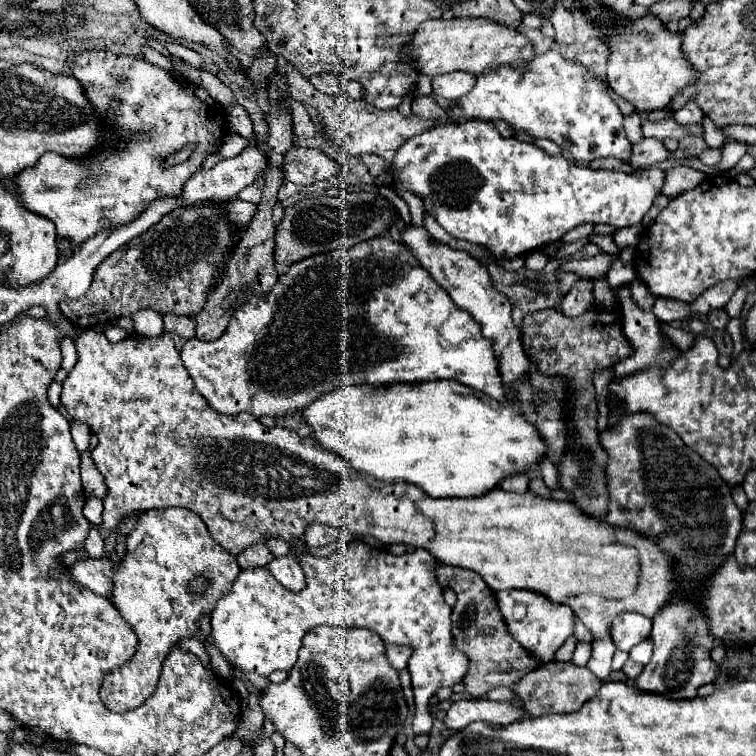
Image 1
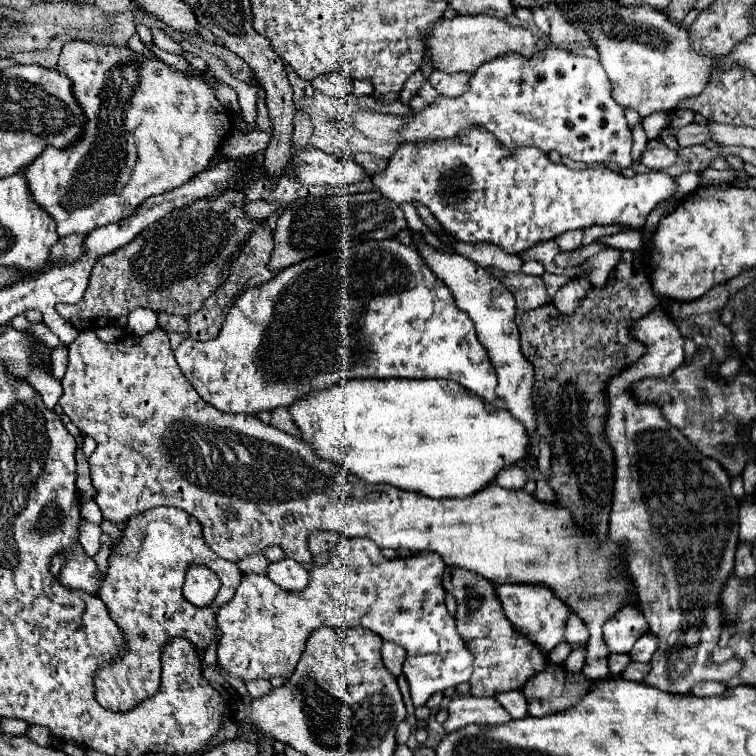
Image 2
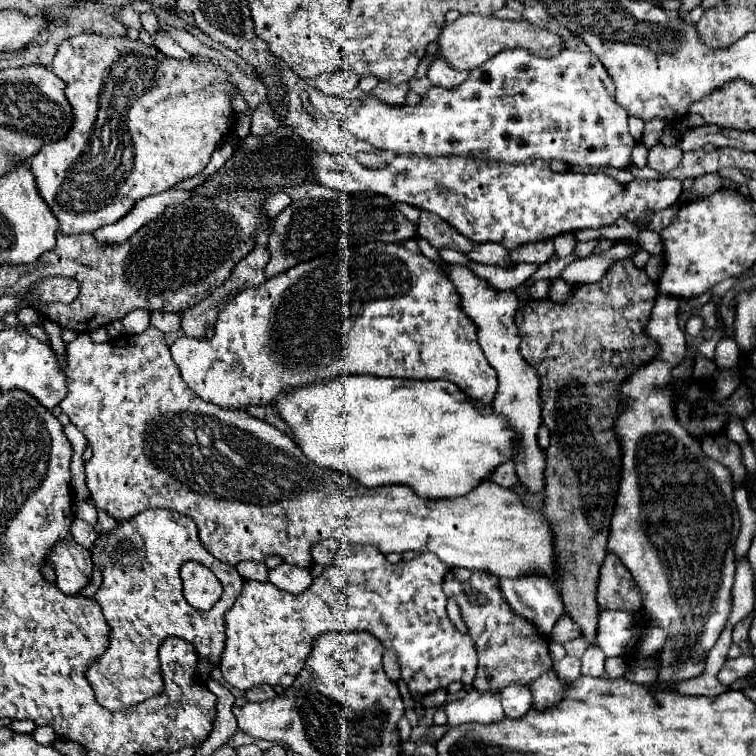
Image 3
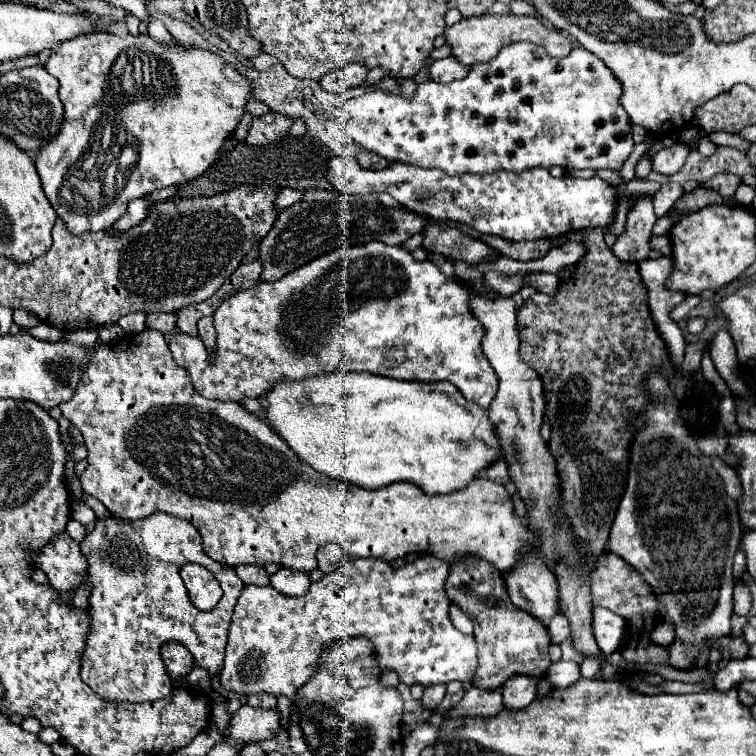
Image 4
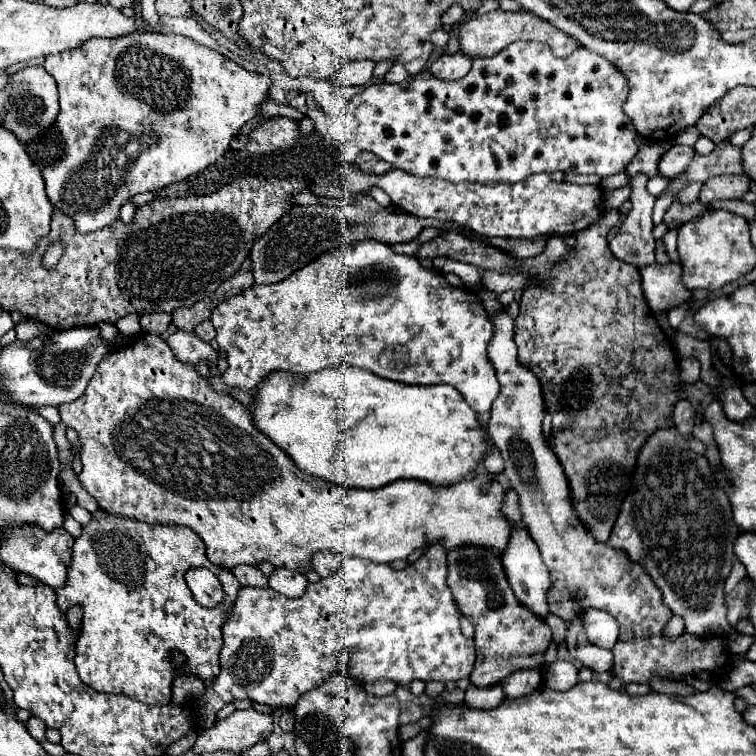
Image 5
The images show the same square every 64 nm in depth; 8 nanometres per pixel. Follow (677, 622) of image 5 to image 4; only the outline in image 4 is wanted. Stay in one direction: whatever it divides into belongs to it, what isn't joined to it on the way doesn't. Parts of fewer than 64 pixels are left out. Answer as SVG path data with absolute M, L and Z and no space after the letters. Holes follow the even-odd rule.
M662 622L656 626L656 632L652 634L652 638L656 640L656 644L670 644L676 636L676 624L668 624L668 622Z

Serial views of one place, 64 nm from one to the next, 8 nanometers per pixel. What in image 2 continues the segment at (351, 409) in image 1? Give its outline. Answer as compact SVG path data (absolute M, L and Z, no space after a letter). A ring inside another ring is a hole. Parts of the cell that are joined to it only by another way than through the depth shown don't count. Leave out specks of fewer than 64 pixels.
M352 378L330 388L312 390L288 406L288 414L316 458L350 470L368 484L392 484L428 498L464 498L484 488L508 464L526 458L526 428L504 408L490 408L472 392L450 380L376 380Z

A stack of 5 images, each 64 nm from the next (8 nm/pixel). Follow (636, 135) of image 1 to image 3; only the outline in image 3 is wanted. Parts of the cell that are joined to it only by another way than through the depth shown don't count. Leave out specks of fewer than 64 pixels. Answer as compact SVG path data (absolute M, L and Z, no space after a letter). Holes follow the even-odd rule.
M642 142L636 144L636 148L632 150L632 162L636 168L646 168L648 166L648 150L642 146Z

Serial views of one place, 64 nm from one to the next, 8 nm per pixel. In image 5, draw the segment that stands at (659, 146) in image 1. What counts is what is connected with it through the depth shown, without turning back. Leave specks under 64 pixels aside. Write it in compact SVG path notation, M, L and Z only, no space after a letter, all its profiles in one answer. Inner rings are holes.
M672 146L664 154L664 160L660 160L660 174L666 178L680 176L690 166L694 156L696 156L696 150L690 146Z

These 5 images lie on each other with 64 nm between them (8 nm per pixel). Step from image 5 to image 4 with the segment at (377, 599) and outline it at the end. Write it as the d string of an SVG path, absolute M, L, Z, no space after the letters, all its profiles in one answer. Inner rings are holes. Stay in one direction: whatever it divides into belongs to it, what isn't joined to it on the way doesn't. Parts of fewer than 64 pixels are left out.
M422 554L414 562L408 562L400 568L392 568L384 560L344 556L336 572L322 576L318 582L312 582L308 592L298 598L288 598L272 586L244 586L234 606L234 616L228 628L220 688L212 692L210 706L214 708L224 692L236 692L244 696L272 694L294 700L298 688L306 686L316 674L324 648L348 636L370 640L376 650L380 672L394 672L400 682L408 686L448 684L452 680L470 682L478 664L476 642L474 636L464 636L462 632L458 632L450 620L452 602L448 600L444 590L448 566L448 562L436 558L434 554Z

